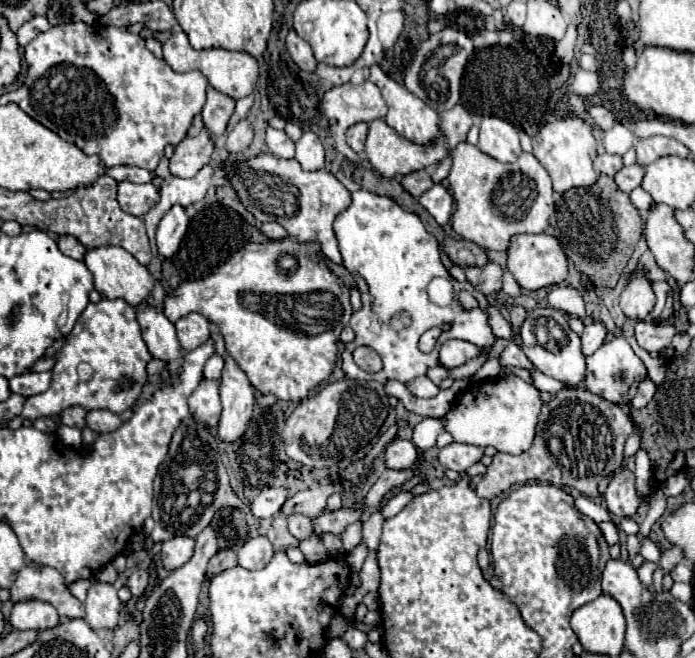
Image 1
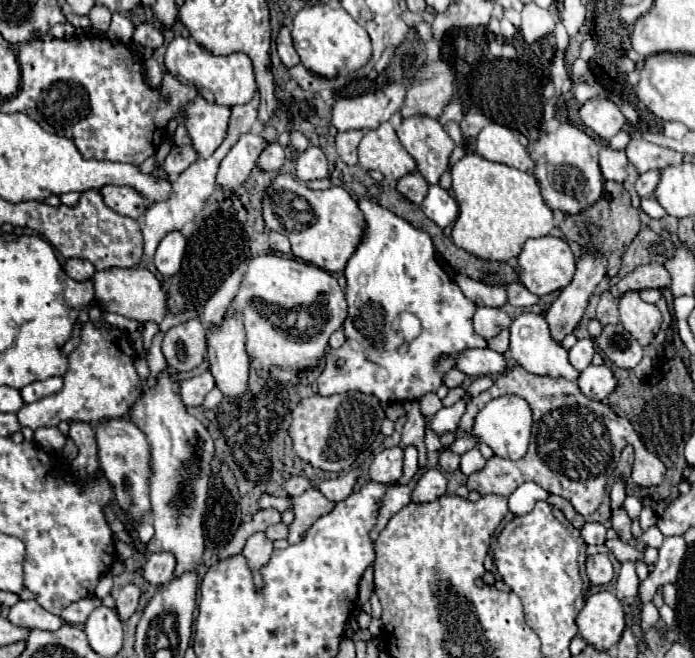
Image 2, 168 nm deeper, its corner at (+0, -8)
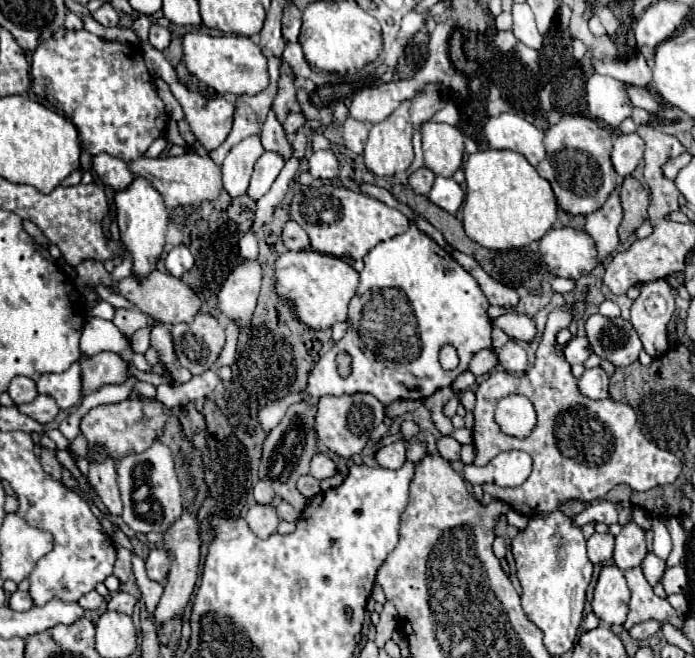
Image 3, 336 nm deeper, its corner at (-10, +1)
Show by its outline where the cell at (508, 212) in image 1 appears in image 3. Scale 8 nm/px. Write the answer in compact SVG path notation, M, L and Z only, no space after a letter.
M485 149L463 163L467 197L463 203L463 227L469 239L493 251L519 249L539 241L557 221L559 205L547 179L515 151Z

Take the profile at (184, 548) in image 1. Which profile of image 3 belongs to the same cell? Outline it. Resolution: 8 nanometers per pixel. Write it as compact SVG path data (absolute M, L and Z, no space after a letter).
M161 547L151 549L147 563L145 563L147 577L153 579L153 581L165 581L167 573L169 573L169 565L171 565L171 559L169 559L165 549L161 549Z

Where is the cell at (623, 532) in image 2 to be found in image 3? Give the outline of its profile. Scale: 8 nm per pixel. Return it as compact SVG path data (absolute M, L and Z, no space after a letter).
M629 521L621 533L615 537L615 555L613 561L619 569L631 569L641 565L641 561L647 555L647 541L645 541L645 533L643 529Z

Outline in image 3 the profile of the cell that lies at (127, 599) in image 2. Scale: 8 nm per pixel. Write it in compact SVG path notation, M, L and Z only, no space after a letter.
M119 591L119 593L115 593L115 595L111 597L111 601L109 601L109 609L131 615L135 603L137 603L137 597L133 597L131 593L123 593L123 591Z

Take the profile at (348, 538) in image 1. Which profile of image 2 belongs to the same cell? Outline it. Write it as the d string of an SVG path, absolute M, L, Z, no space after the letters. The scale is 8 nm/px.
M385 448L375 456L369 472L371 472L371 480L383 482L383 484L395 484L403 474L403 450Z

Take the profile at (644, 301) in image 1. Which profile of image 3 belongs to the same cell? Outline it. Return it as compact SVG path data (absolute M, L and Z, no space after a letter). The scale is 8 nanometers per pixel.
M665 279L643 283L639 297L631 305L631 323L643 341L643 349L655 359L669 349L667 323L673 309L671 285Z

